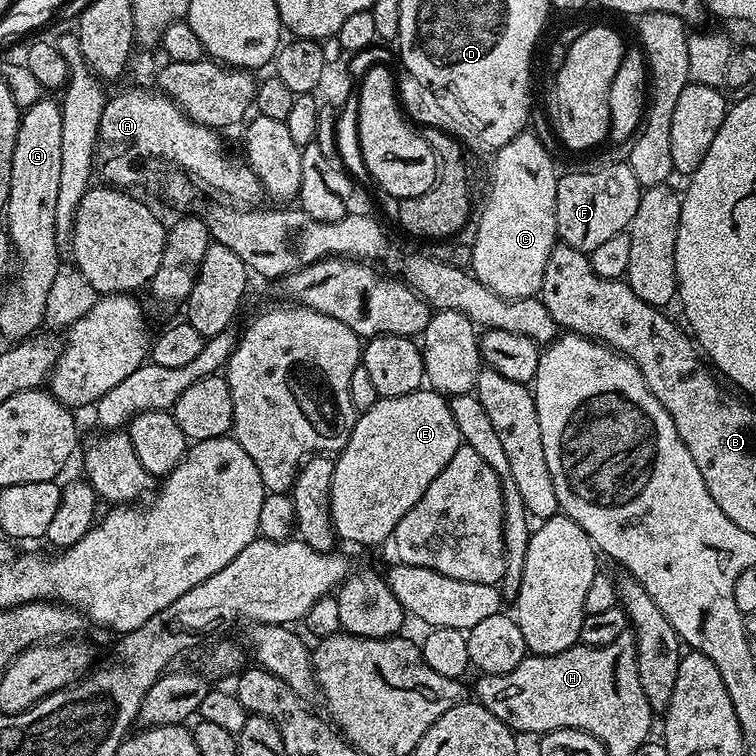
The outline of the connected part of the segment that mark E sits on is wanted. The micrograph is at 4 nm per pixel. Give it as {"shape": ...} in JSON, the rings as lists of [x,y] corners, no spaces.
{"shape":[[[421,390],[410,394],[402,394],[401,396],[377,398],[374,406],[370,406],[370,410],[357,415],[356,424],[352,427],[352,433],[346,442],[346,446],[335,457],[334,478],[330,486],[330,514],[332,515],[332,525],[337,537],[341,541],[349,540],[352,544],[380,544],[383,540],[387,541],[395,532],[398,522],[402,522],[402,518],[412,509],[414,502],[418,502],[418,498],[422,498],[422,494],[426,494],[426,486],[430,486],[430,482],[434,482],[434,478],[438,478],[438,474],[442,474],[446,462],[450,462],[450,458],[454,458],[454,454],[461,447],[462,441],[458,434],[458,426],[454,422],[454,414],[450,414],[448,400],[441,396],[439,392]]]}

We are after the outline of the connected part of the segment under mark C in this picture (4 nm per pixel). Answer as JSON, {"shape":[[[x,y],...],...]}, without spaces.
{"shape":[[[532,130],[519,132],[506,146],[497,148],[494,159],[492,189],[476,224],[476,237],[470,240],[470,272],[490,291],[507,300],[535,297],[542,286],[546,258],[550,258],[550,250],[558,243],[556,164]]]}

